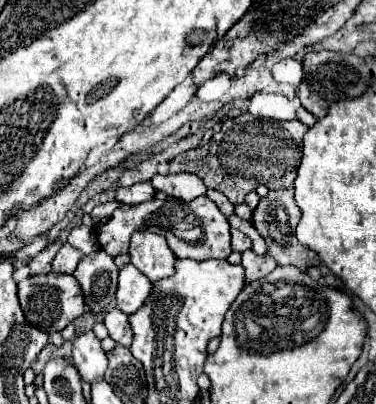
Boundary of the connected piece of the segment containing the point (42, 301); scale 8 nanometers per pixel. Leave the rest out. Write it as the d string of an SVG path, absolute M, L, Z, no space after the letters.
M48 273L38 277L26 277L18 283L18 297L20 297L20 307L26 315L26 321L48 335L62 331L72 319L84 313L84 297L80 293L78 281L72 275Z

